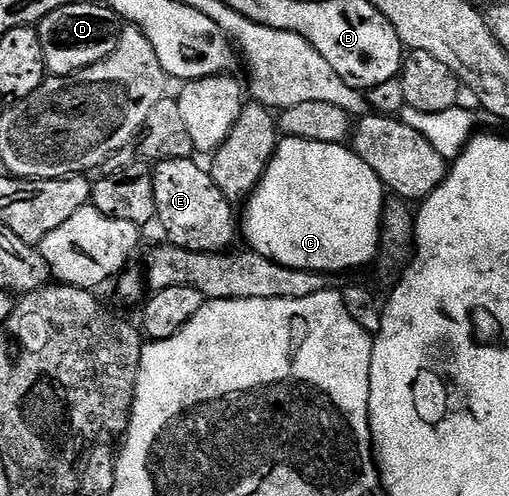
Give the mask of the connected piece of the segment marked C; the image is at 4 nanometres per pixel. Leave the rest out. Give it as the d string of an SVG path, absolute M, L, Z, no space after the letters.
M281 138L260 184L243 204L242 239L253 251L290 269L321 273L352 271L377 258L380 249L380 222L386 188L380 176L358 158L355 151L339 143Z

